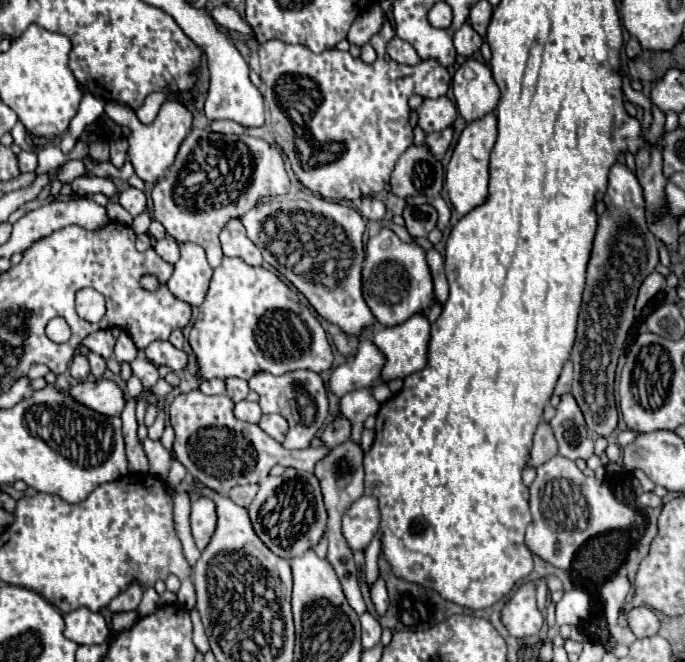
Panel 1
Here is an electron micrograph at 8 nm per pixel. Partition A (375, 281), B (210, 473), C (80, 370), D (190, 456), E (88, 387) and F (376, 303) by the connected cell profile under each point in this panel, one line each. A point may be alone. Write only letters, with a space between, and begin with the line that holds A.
A F
B D
C
E

